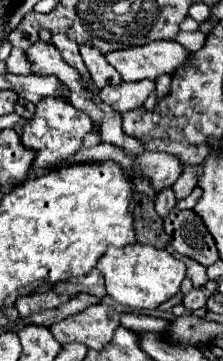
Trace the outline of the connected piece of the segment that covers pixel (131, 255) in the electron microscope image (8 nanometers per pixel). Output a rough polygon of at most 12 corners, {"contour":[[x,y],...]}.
{"contour":[[110,245],[106,293],[156,309],[180,291],[186,265],[152,245]]}

